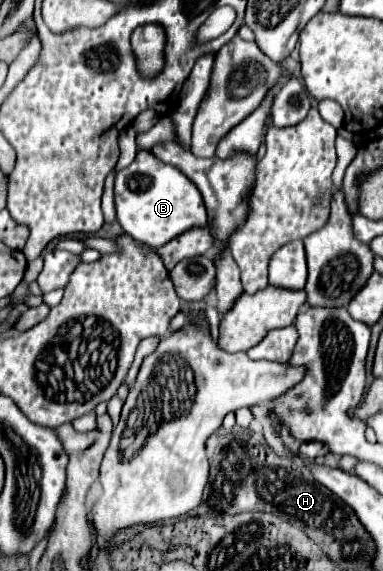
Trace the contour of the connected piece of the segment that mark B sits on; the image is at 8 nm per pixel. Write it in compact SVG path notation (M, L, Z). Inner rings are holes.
M139 151L135 161L115 175L115 209L123 231L151 247L161 247L183 231L207 223L199 189L177 167L157 161L149 151Z

